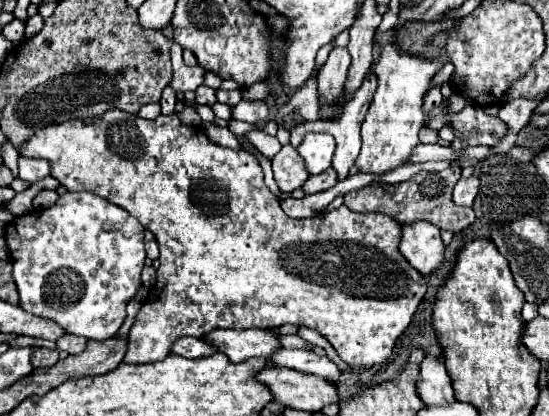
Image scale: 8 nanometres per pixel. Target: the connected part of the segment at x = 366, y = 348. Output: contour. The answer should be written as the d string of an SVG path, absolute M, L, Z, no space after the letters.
M110 110L110 112L104 112L102 116L94 116L90 120L68 120L68 122L62 122L62 124L50 124L48 128L38 130L38 134L32 134L20 146L18 154L28 156L28 158L34 158L34 156L36 158L46 158L50 162L50 176L56 178L62 186L66 186L68 192L86 190L86 192L98 194L98 196L106 198L108 202L128 210L134 218L138 218L138 222L146 230L150 230L156 236L156 240L160 244L160 268L156 272L158 282L150 290L148 302L142 304L142 308L140 308L140 312L138 312L138 316L136 316L136 320L130 328L130 344L128 344L128 352L124 356L124 362L148 364L148 362L164 360L170 354L168 346L172 346L178 336L202 338L204 334L208 334L216 328L246 330L246 328L236 328L236 326L278 328L282 324L296 324L296 326L306 326L306 328L312 328L312 330L320 332L334 346L338 356L348 366L352 366L352 368L374 366L374 364L380 364L380 362L388 360L388 356L394 350L394 344L396 344L398 336L408 328L418 304L422 302L422 298L426 294L426 284L424 284L422 274L418 270L414 270L406 262L406 258L400 256L398 240L400 240L402 226L394 218L390 218L386 214L356 214L356 212L348 210L346 206L340 206L332 212L322 212L322 214L312 216L312 218L292 220L280 208L278 198L266 188L262 168L250 152L222 148L222 146L210 142L202 128L192 128L192 126L182 124L176 114L172 114L172 116L160 114L156 120L150 122L150 120L144 120L140 116L134 116L134 114L128 114L128 112L122 112L122 110Z

